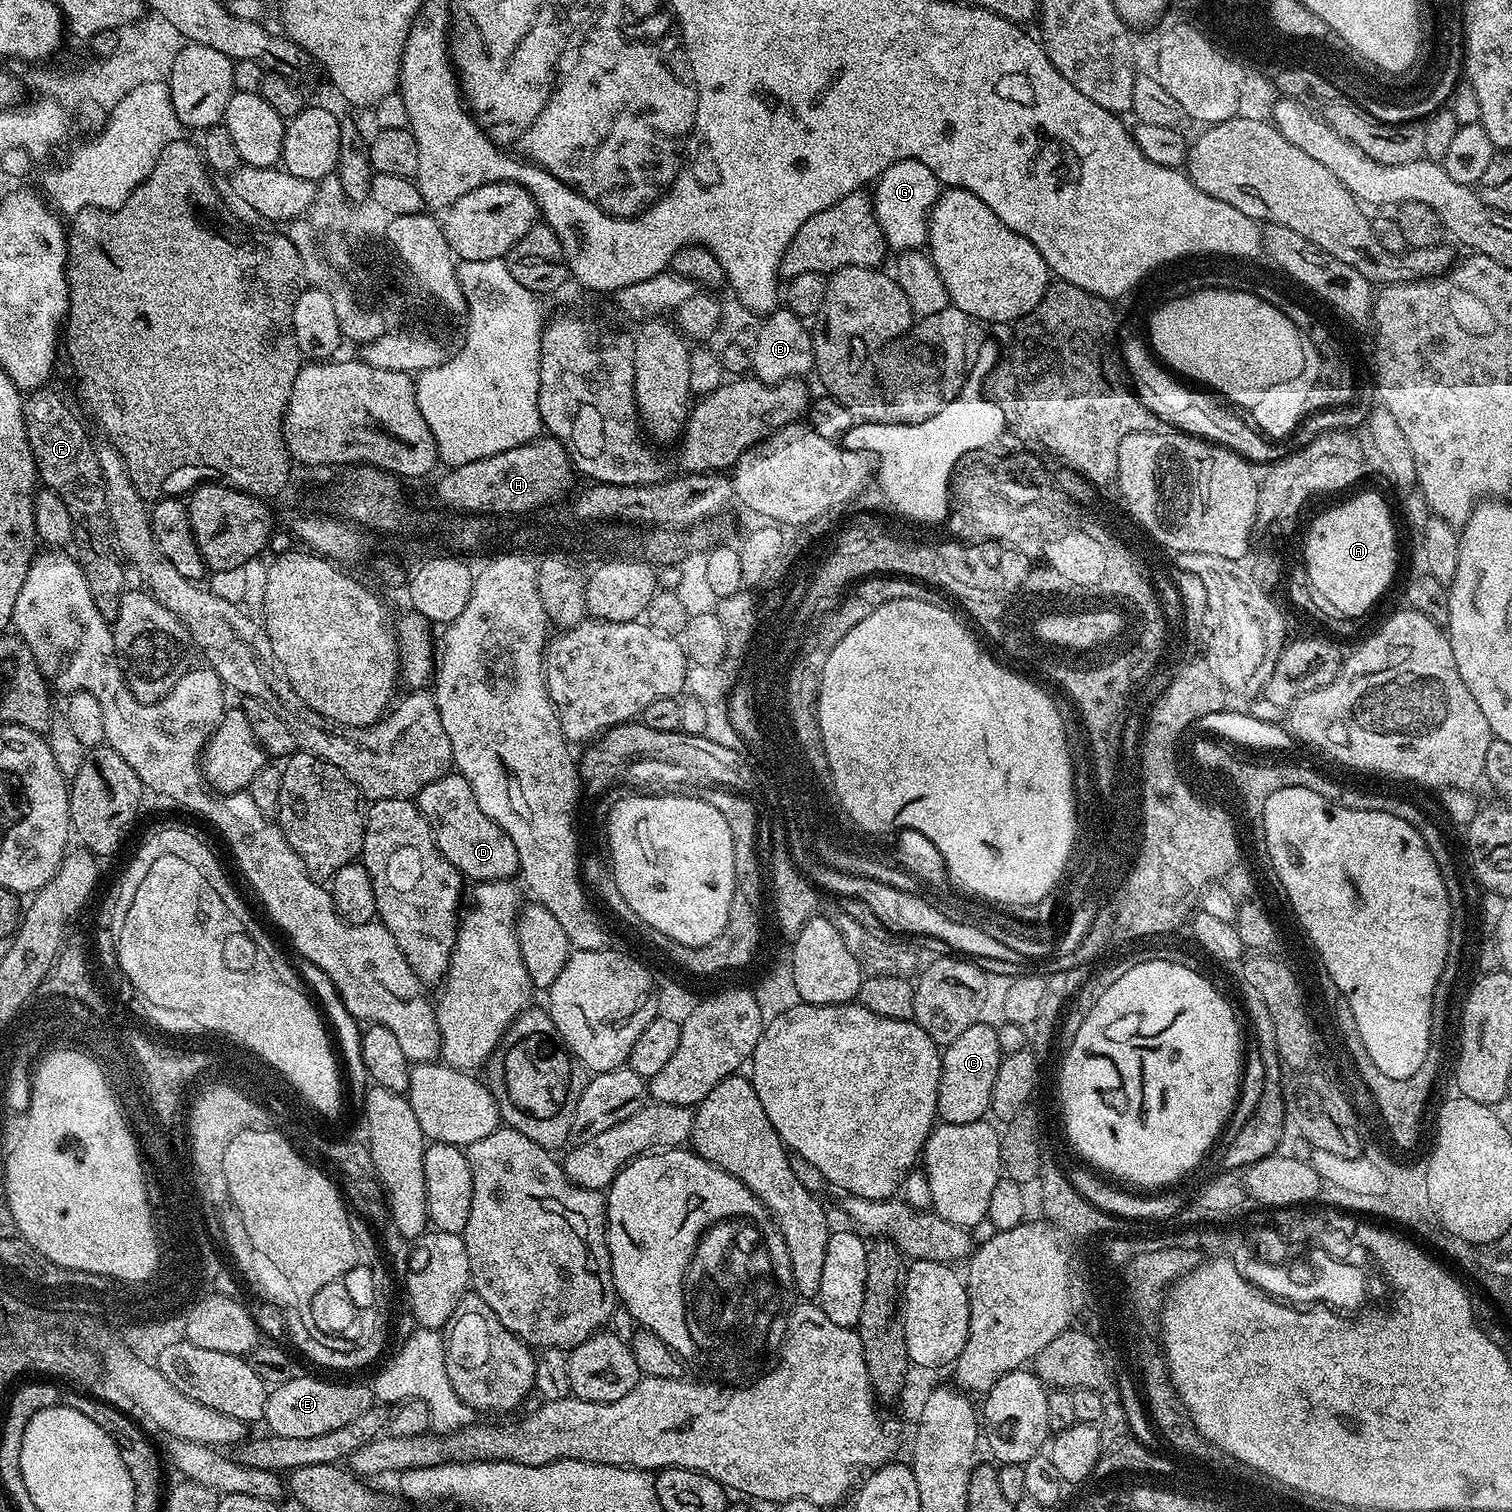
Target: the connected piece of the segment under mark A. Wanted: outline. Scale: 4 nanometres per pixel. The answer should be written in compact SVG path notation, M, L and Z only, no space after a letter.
M1372 494L1352 496L1328 508L1308 528L1302 565L1308 571L1312 591L1322 601L1329 600L1341 617L1363 617L1363 612L1387 590L1396 572L1396 528L1392 525L1389 502L1375 500Z

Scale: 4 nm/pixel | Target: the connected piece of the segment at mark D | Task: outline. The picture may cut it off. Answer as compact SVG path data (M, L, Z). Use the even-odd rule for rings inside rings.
M453 770L447 776L430 782L418 797L420 813L430 822L438 850L459 870L460 875L472 882L503 880L519 873L518 850L502 829L478 806L478 798L466 777Z

